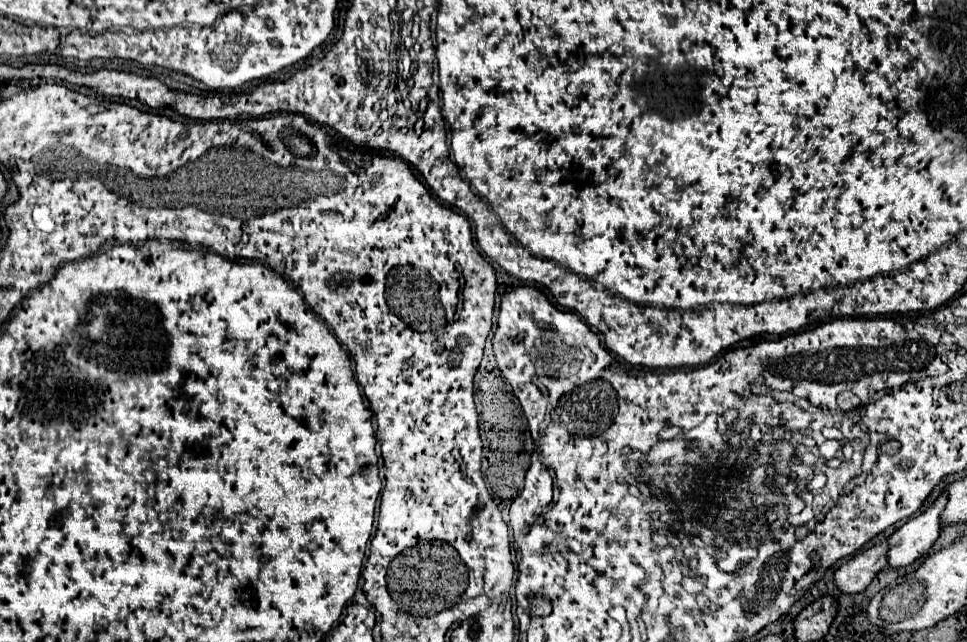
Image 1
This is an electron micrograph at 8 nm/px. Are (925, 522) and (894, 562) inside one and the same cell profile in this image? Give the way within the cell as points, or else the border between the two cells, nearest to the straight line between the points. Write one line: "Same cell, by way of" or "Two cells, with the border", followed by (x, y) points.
Same cell, by way of (908, 541)

